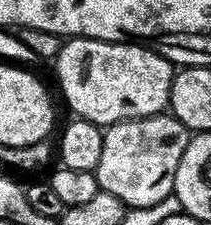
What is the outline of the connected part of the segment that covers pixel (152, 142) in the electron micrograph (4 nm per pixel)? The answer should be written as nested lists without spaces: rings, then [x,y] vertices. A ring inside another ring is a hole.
[[[162,114],[110,124],[104,129],[104,133],[103,154],[99,154],[99,166],[96,170],[97,187],[100,191],[115,194],[115,198],[125,203],[126,209],[155,206],[155,202],[163,202],[163,198],[174,195],[175,170],[179,170],[183,150],[187,150],[191,139],[191,133],[183,126],[183,122],[179,122],[171,114]]]

